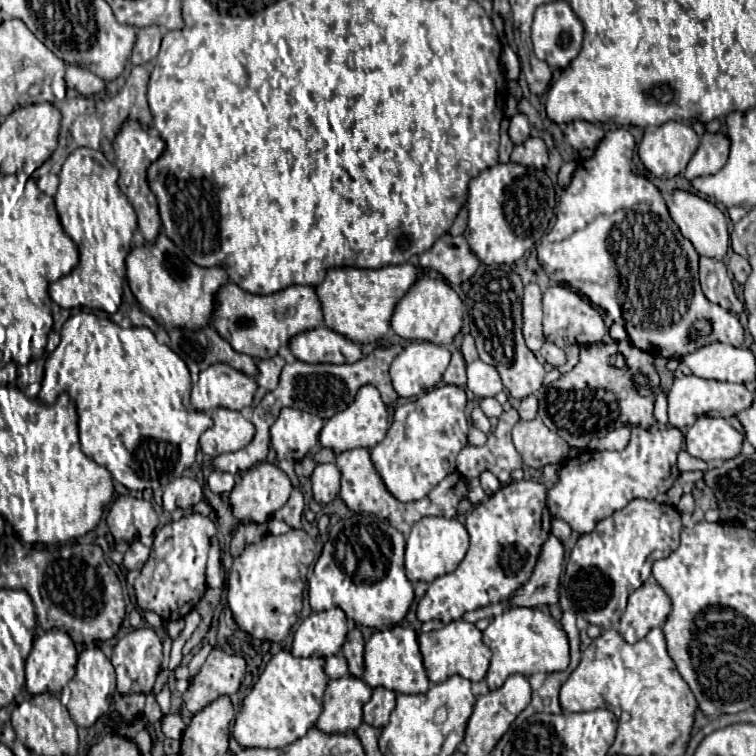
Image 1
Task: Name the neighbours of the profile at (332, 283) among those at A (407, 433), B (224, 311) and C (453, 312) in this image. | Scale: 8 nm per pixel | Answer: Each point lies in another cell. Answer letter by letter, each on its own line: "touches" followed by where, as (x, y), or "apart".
A: apart
B: touches (321, 304)
C: touches (400, 299)

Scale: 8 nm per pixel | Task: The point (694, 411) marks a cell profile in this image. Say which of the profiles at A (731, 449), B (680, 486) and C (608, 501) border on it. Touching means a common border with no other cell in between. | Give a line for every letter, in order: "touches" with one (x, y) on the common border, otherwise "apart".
A: touches (705, 415)
B: apart
C: touches (676, 427)

